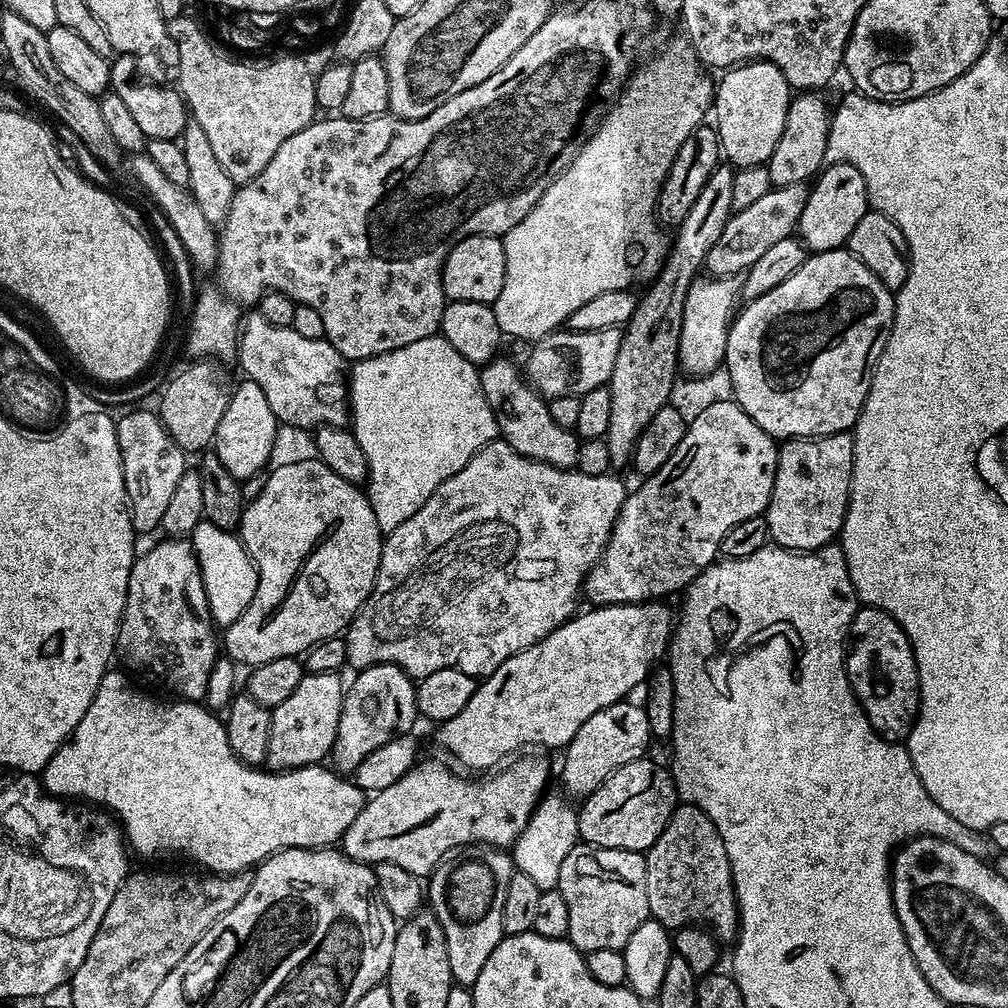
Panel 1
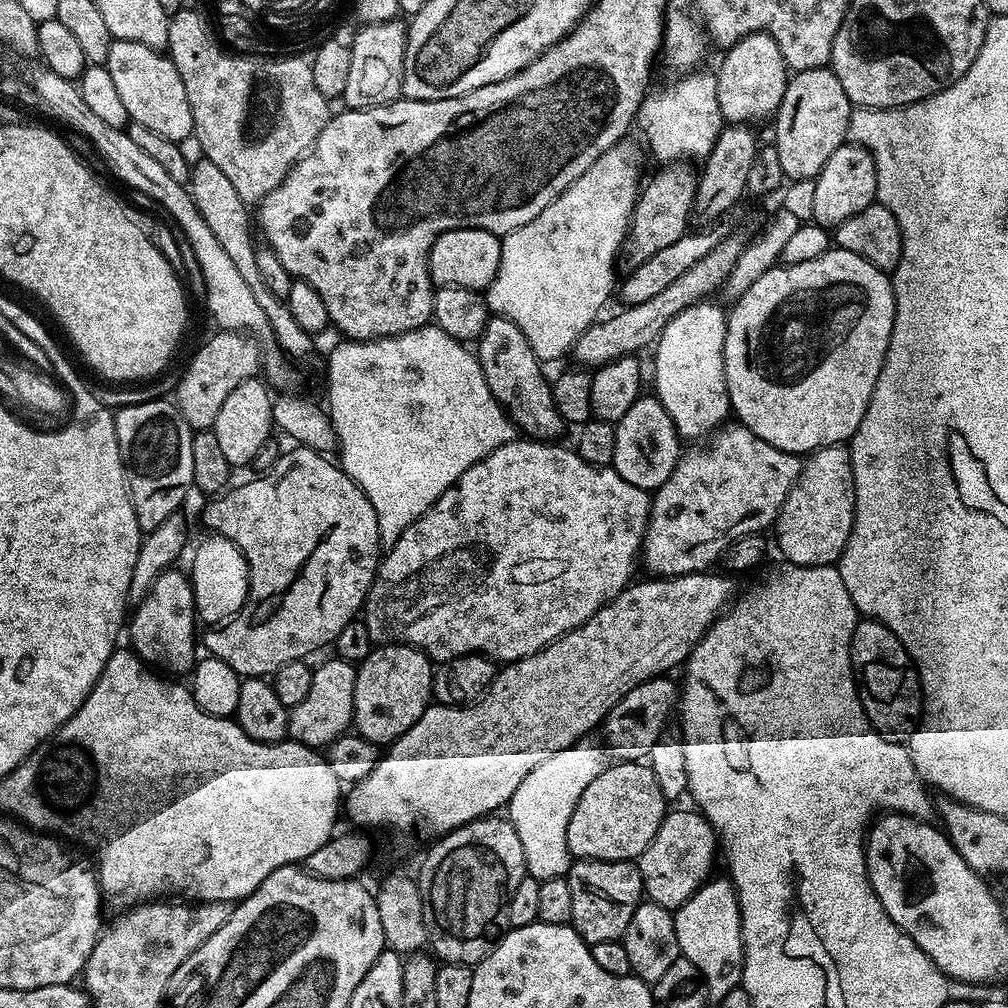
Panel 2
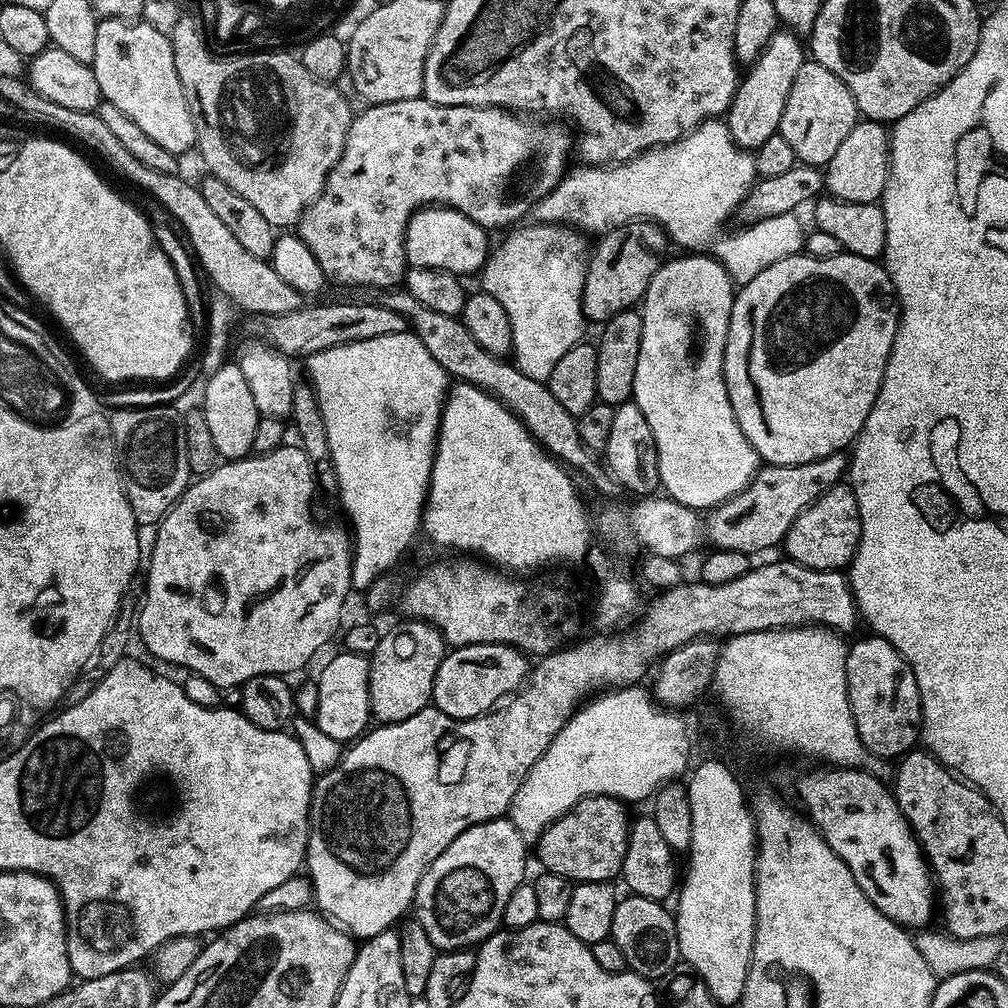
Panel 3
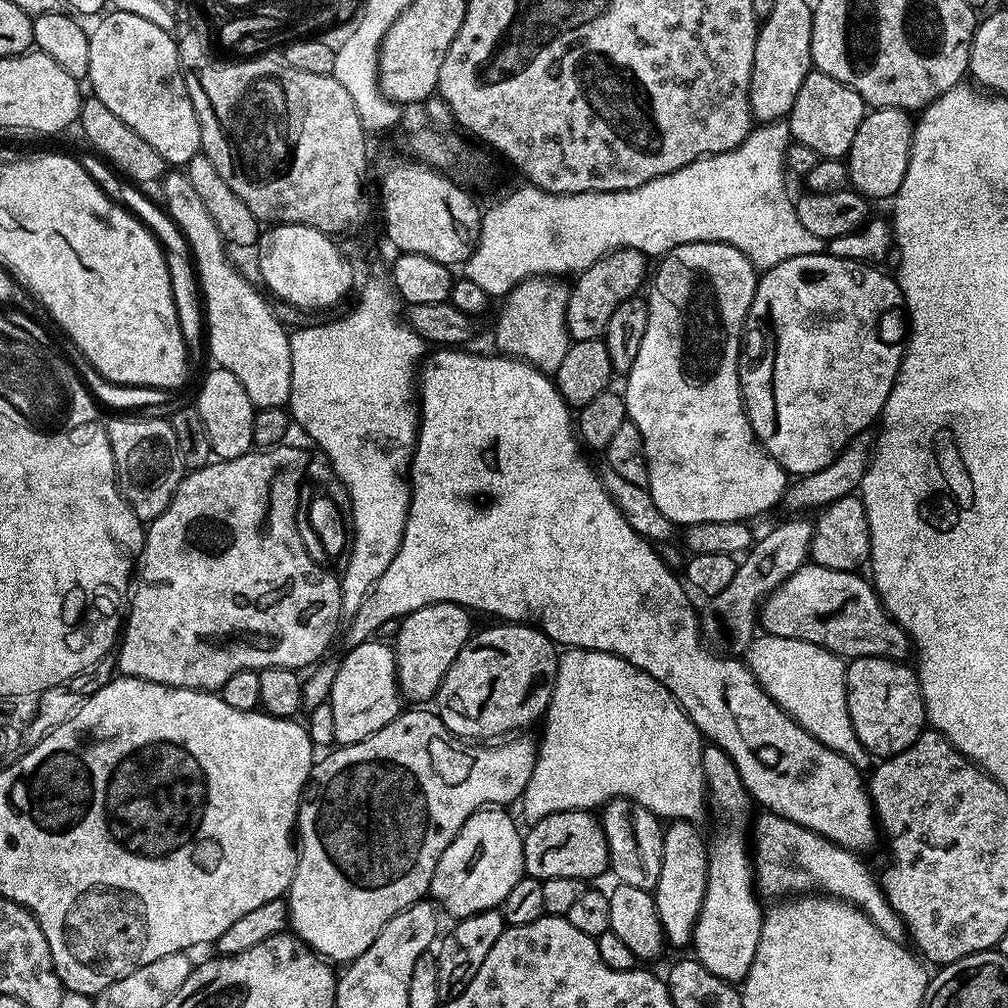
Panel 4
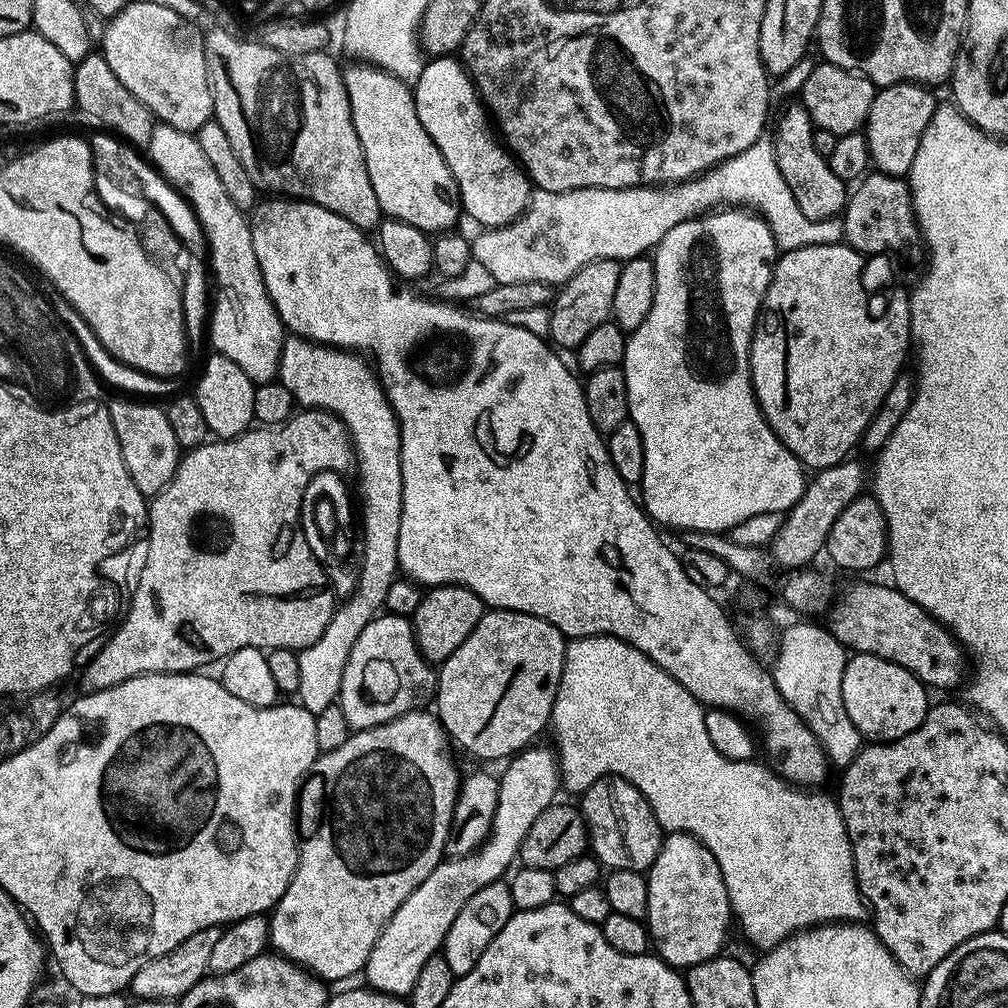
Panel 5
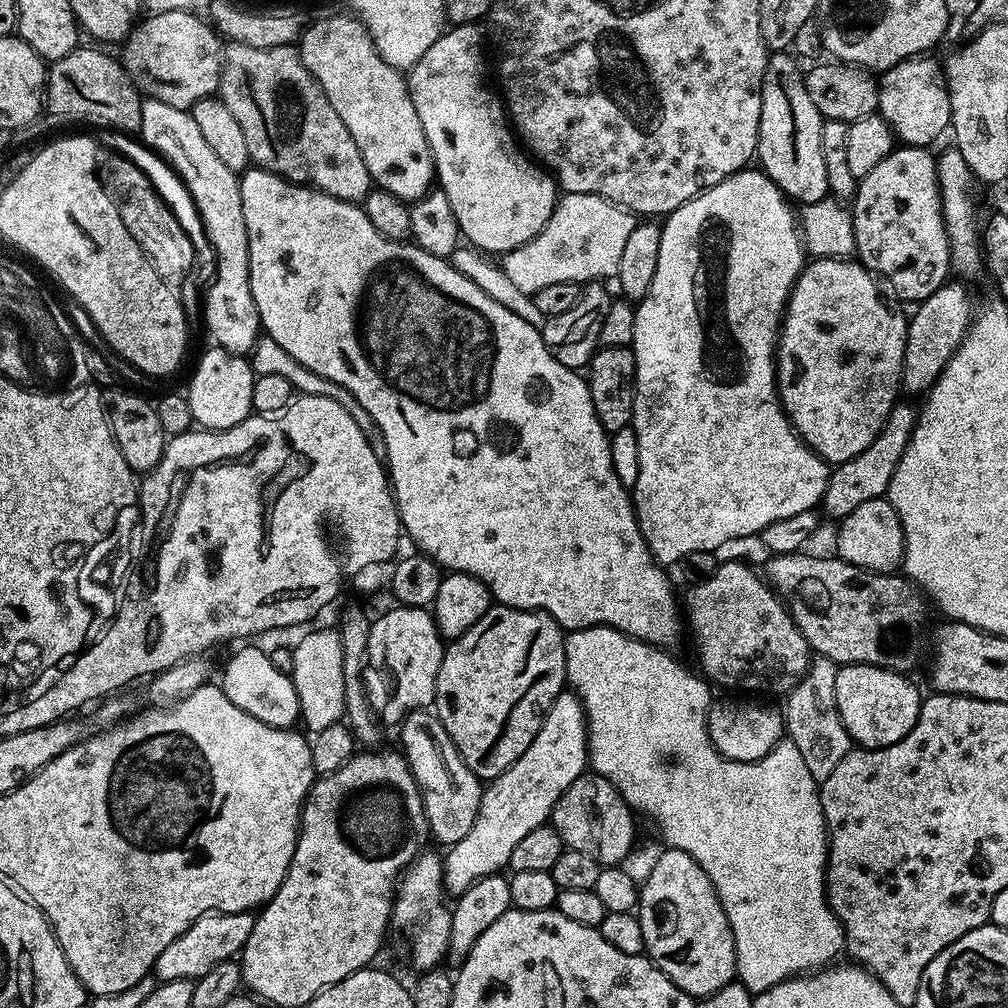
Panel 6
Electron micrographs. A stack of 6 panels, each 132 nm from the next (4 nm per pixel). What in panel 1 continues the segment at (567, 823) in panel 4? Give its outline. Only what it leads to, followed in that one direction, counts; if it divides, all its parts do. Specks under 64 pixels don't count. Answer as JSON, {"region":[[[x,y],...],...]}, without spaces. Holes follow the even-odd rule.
{"region":[[[643,756],[631,760],[626,766],[612,772],[610,778],[596,789],[594,794],[583,799],[582,808],[578,810],[579,837],[592,847],[610,848],[614,850],[630,850],[631,852],[646,852],[652,848],[669,822],[669,818],[678,806],[675,777],[671,771]]]}

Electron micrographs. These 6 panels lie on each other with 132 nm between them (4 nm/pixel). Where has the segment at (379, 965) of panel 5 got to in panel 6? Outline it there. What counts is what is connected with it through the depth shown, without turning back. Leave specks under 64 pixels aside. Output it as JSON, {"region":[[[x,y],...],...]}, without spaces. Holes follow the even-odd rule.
{"region":[[[565,690],[544,716],[534,742],[530,742],[524,753],[485,787],[482,802],[478,806],[478,818],[474,818],[470,834],[466,834],[466,838],[447,849],[448,856],[443,857],[445,893],[452,895],[453,892],[453,897],[458,898],[466,889],[474,886],[476,880],[503,873],[508,868],[510,854],[514,854],[514,846],[518,846],[518,842],[522,842],[522,838],[526,838],[530,830],[549,823],[558,798],[562,798],[562,794],[578,777],[585,775],[587,764],[588,729],[584,718],[584,705],[580,703],[575,692]]]}

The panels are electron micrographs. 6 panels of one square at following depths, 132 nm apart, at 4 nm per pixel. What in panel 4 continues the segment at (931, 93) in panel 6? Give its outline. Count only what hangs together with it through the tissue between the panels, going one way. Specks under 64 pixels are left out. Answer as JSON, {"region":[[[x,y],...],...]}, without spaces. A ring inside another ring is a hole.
{"region":[[[889,106],[869,111],[861,121],[856,137],[848,149],[849,177],[861,193],[869,197],[892,198],[899,191],[900,184],[907,174],[911,153],[912,122],[909,122],[908,116],[907,111]]]}

